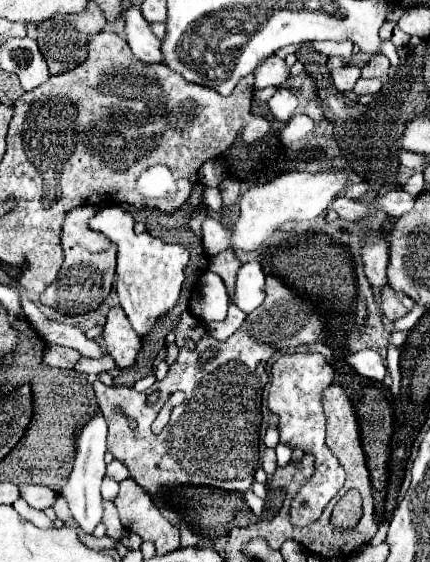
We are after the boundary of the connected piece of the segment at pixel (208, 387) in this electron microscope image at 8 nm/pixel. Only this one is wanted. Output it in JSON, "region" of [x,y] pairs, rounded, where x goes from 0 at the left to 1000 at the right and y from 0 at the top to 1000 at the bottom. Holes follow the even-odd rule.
{"region":[[[621,489],[616,504],[616,536],[570,564],[570,575],[523,607],[505,607],[477,593],[477,578],[458,575],[458,564],[430,553],[407,582],[407,610],[416,614],[416,639],[393,653],[393,664],[379,678],[360,678],[342,696],[319,699],[300,689],[249,689],[235,678],[216,681],[221,706],[230,724],[253,753],[249,799],[295,824],[305,835],[305,849],[351,881],[360,884],[384,863],[398,863],[416,874],[416,867],[453,863],[453,867],[495,867],[519,874],[574,874],[584,867],[598,824],[602,824],[602,756],[607,756],[607,699],[621,681],[616,646],[649,621],[672,621],[691,614],[719,614],[760,603],[760,568],[756,553],[723,536],[714,536],[691,518],[672,514],[644,493]],[[407,696],[430,699],[430,714],[398,728],[398,746],[388,760],[360,774],[351,767],[351,753],[360,749],[374,724],[393,714]],[[267,724],[281,724],[291,738],[277,738]],[[300,746],[314,760],[300,760]]]}

